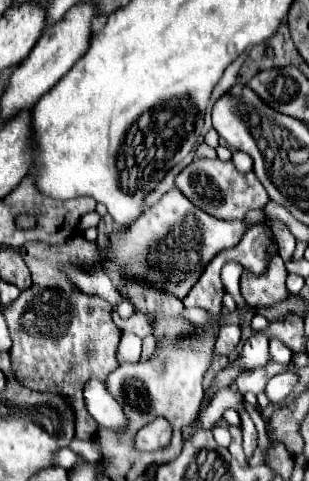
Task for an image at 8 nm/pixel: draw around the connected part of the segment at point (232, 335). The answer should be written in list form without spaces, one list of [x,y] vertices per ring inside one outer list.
[[[238,324],[220,326],[214,352],[220,354],[220,356],[230,356],[236,350],[238,342],[240,342],[240,328],[238,328]]]

